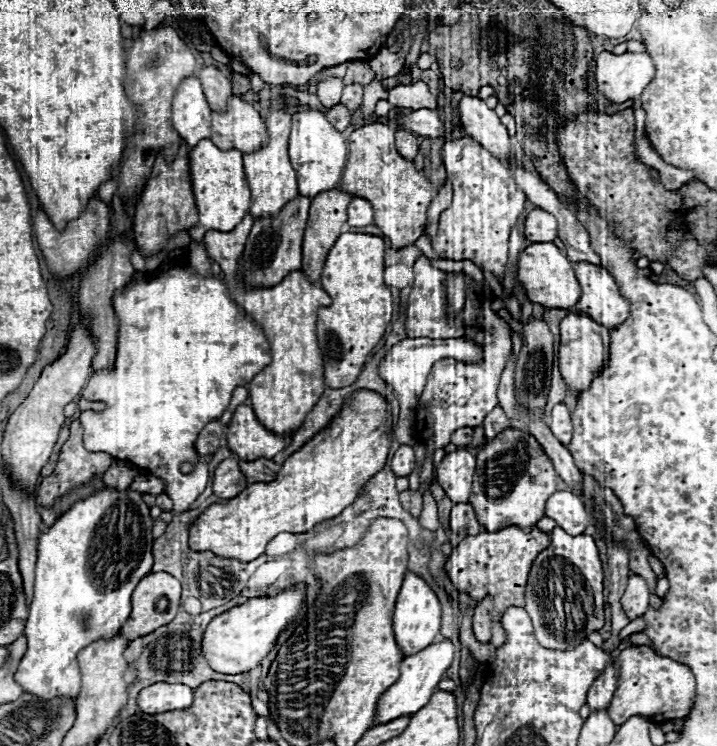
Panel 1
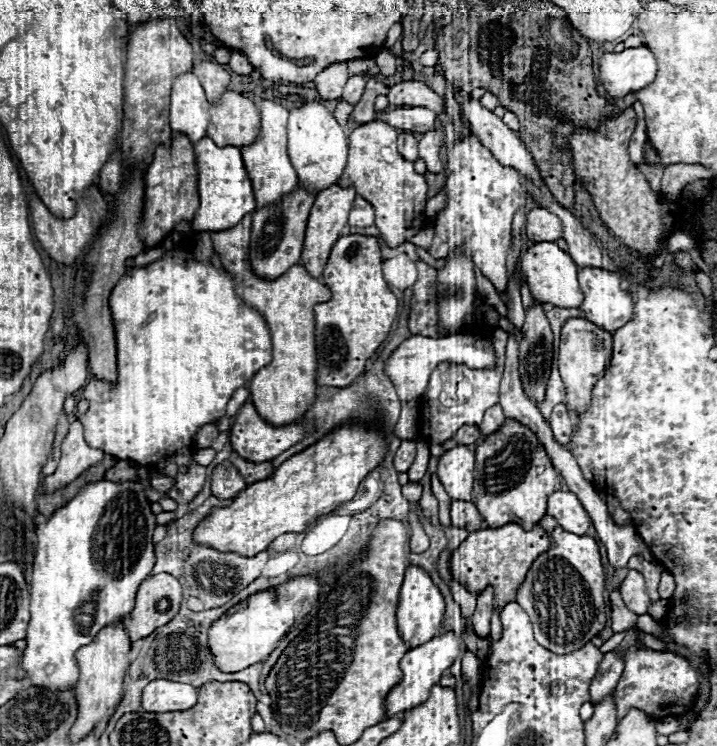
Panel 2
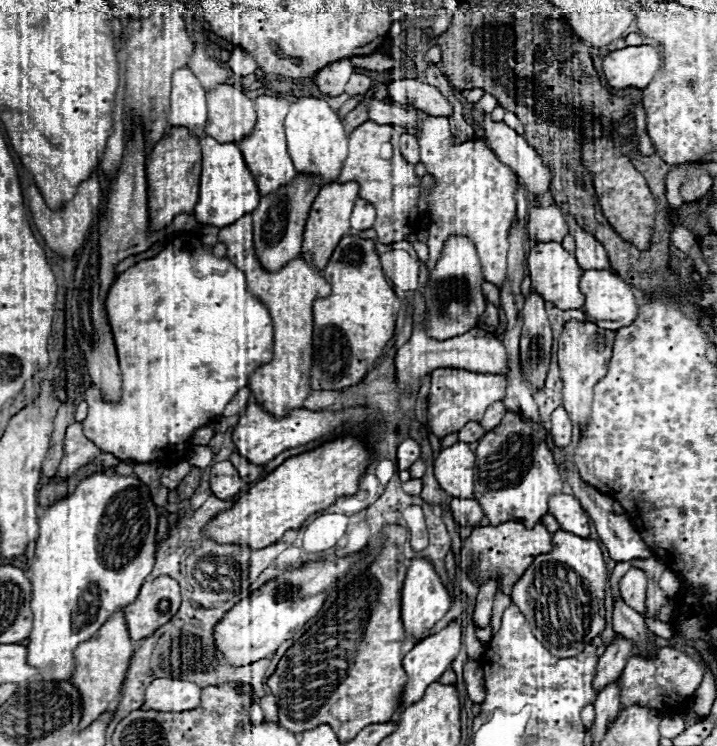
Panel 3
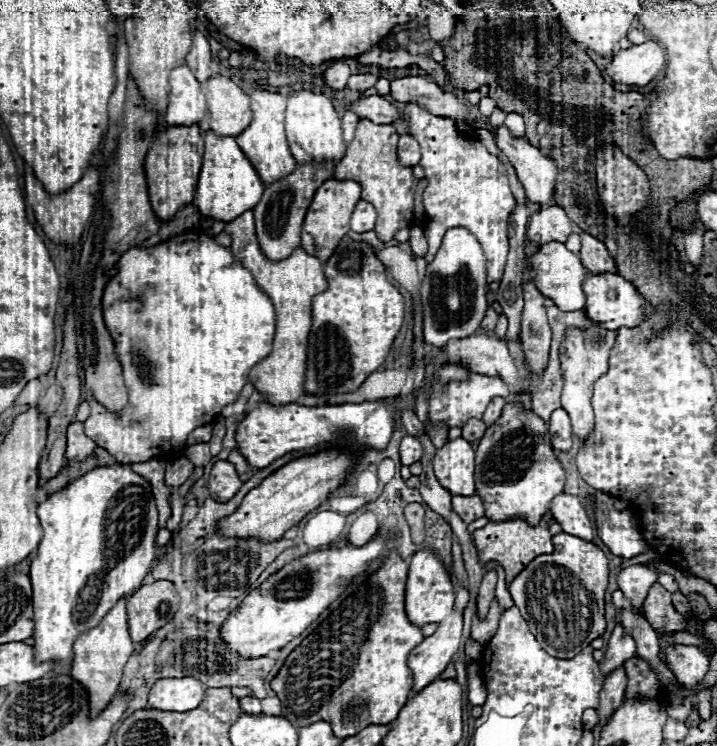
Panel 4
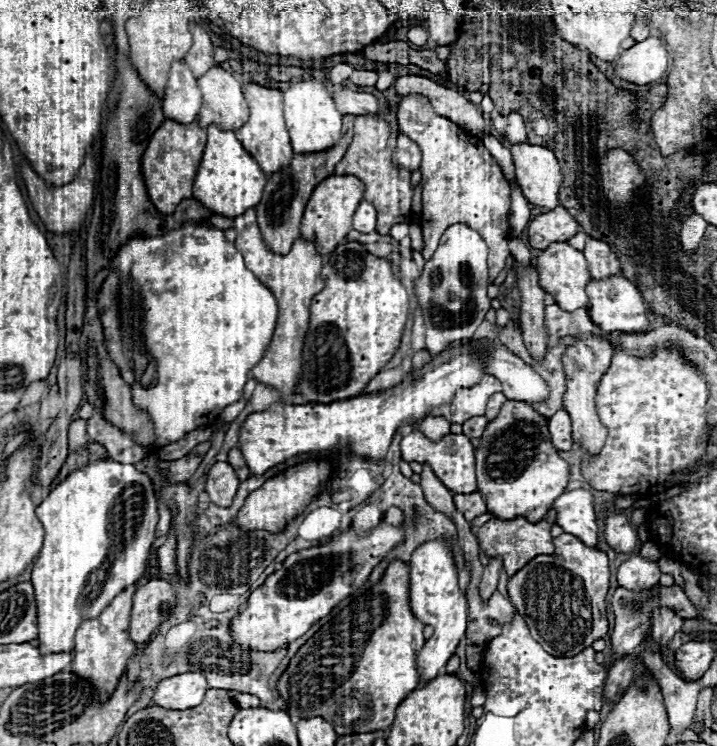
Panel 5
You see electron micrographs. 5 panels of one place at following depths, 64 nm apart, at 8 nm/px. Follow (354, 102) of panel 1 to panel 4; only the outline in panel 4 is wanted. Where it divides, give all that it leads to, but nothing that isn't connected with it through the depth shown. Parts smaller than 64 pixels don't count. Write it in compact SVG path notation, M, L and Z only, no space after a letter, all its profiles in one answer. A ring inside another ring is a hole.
M352 74L348 78L348 88L362 92L362 90L372 88L376 84L376 80L378 80L378 76L374 76L374 74Z

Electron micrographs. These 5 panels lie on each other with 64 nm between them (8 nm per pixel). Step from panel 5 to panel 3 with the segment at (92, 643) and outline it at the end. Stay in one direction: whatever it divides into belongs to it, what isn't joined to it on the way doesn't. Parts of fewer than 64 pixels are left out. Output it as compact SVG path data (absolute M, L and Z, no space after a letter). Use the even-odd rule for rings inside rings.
M116 610L90 640L80 642L76 646L76 650L74 650L76 670L72 674L72 684L82 692L82 702L84 702L80 728L90 726L102 712L108 712L112 708L110 704L114 702L114 698L120 692L132 652L134 652L134 648L132 648L130 636L128 636L124 610Z

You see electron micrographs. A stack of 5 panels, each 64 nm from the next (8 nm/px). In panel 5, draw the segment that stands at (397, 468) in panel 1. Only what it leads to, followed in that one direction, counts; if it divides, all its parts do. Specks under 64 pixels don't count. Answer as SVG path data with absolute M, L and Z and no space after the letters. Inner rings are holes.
M420 430L410 432L406 436L406 440L402 440L400 444L402 448L402 458L406 462L428 462L432 466L432 470L438 470L438 478L440 482L458 492L476 492L476 476L474 476L474 446L470 444L470 440L462 440L462 434L446 434L442 440L432 442L430 438L426 438Z

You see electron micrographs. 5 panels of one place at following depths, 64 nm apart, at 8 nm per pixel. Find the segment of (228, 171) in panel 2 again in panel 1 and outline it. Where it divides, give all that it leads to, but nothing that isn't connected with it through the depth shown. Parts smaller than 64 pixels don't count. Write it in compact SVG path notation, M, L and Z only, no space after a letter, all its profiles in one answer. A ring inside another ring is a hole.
M200 140L190 150L190 172L200 214L198 226L190 230L190 236L194 236L194 240L200 240L208 230L230 232L236 224L240 224L250 210L250 188L242 168L242 152L220 150L212 144L212 140Z

